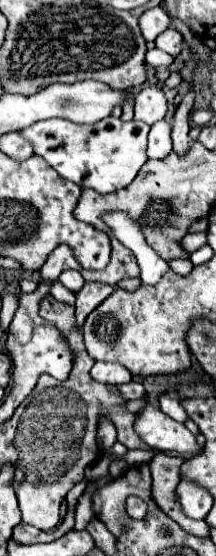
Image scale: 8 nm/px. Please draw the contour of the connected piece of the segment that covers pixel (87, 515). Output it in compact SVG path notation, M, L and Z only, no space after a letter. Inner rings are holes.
M88 482L86 484L86 490L84 490L84 494L80 496L80 500L76 504L76 516L74 516L74 520L76 520L74 528L76 530L82 530L82 526L88 526L88 520L94 518L94 512L92 512L92 496L96 494L96 490L98 488L94 486L94 482Z

